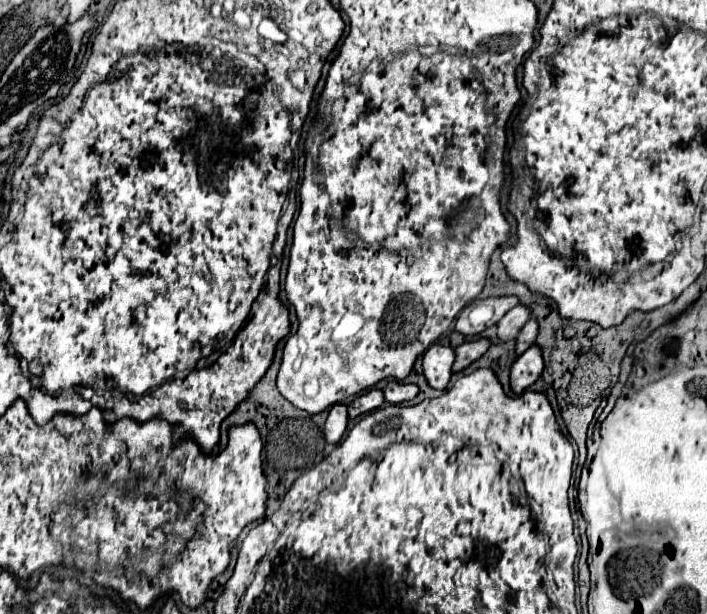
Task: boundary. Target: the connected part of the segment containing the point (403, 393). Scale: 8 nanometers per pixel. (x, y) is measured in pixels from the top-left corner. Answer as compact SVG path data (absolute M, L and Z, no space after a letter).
M388 381L384 385L384 395L386 395L386 403L398 405L398 403L414 399L418 395L418 385L414 385L414 383L400 383L400 381Z

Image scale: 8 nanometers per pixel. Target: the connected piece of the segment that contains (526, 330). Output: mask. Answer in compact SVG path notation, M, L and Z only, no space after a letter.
M530 319L522 327L520 335L516 337L516 355L522 355L528 347L532 347L534 341L536 341L536 337L538 337L538 321L536 319Z

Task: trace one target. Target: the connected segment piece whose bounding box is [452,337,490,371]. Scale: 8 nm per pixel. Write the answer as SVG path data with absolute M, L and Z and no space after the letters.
M476 339L476 341L466 341L462 345L456 347L456 361L452 371L462 371L466 369L472 361L476 361L478 357L482 357L490 347L490 339Z

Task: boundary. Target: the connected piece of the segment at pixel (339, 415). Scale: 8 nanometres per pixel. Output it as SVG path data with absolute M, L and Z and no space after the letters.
M336 403L332 409L330 409L330 415L328 415L328 421L326 421L326 427L324 427L324 435L326 435L326 441L328 443L338 443L344 435L348 427L348 407L342 405L342 403Z

